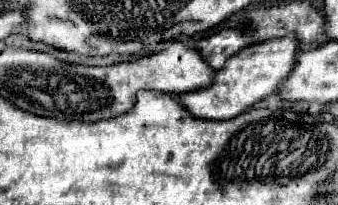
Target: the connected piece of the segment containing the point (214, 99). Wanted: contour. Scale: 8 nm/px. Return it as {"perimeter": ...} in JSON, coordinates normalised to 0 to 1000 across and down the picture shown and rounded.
{"perimeter":[[[828,180],[828,190],[799,190],[775,210],[746,210],[728,239],[704,249],[657,337],[633,356],[633,385],[615,424],[538,454],[527,463],[533,512],[586,580],[686,580],[740,532],[757,493],[781,483],[805,444],[822,434],[822,415],[852,376],[870,278],[888,259],[882,239],[882,190],[876,180]]]}

